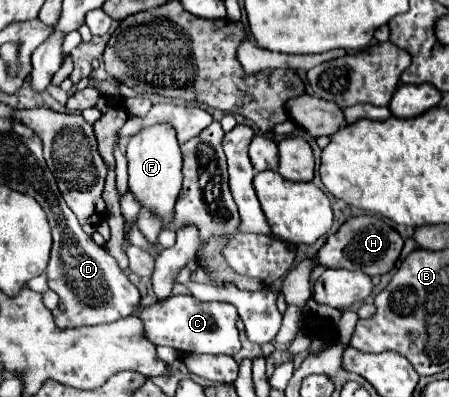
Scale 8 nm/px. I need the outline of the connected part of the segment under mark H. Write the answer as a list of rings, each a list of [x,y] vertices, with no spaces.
[[[370,214],[348,218],[338,232],[326,238],[326,244],[316,254],[316,262],[326,268],[346,268],[346,270],[362,270],[368,276],[382,276],[390,272],[400,256],[404,240],[400,234],[388,226],[386,220]]]

